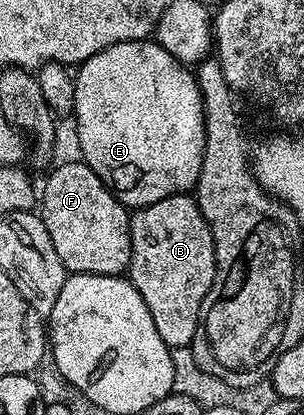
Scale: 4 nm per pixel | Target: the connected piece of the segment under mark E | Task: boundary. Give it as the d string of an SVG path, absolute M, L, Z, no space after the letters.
M154 39L130 40L109 46L93 58L84 60L78 65L75 77L75 132L79 135L79 148L83 151L81 156L82 163L87 164L98 176L103 183L115 193L116 198L123 203L129 210L144 208L153 202L161 202L161 198L170 196L182 196L190 193L196 182L199 181L201 174L201 162L203 161L203 151L205 150L205 122L203 121L203 99L199 93L199 83L195 80L195 73L188 65L183 64L169 50L165 50Z

